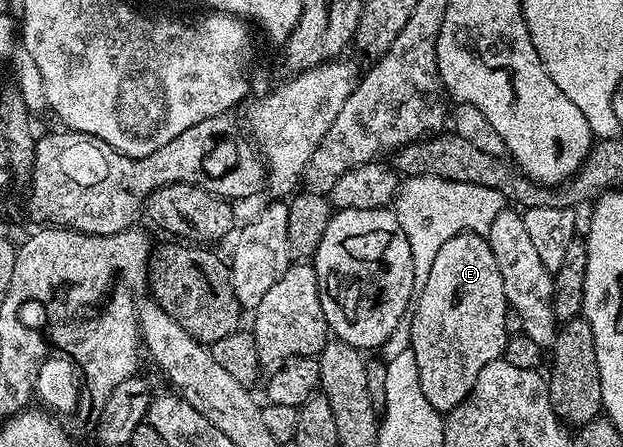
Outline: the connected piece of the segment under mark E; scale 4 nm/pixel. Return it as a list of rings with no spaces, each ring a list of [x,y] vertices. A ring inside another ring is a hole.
[[[461,231],[456,237],[451,237],[449,241],[444,241],[444,246],[440,248],[440,253],[436,253],[436,257],[432,261],[432,269],[428,273],[428,282],[425,283],[422,291],[417,292],[416,302],[413,304],[412,314],[408,319],[408,327],[410,323],[408,350],[416,357],[420,389],[424,393],[424,397],[428,397],[430,404],[440,413],[449,413],[456,405],[463,403],[470,396],[470,390],[476,385],[476,377],[480,377],[480,369],[484,369],[484,365],[488,365],[492,361],[503,358],[503,351],[508,338],[505,331],[507,308],[508,304],[504,297],[504,281],[500,278],[500,265],[496,265],[496,257],[490,248],[489,238],[485,234],[476,231]]]

